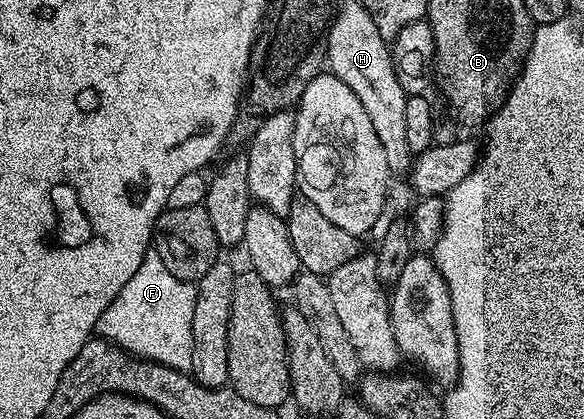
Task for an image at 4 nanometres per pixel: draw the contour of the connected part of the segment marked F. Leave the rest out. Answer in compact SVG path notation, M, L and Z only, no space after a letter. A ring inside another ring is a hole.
M150 248L135 276L123 284L119 296L103 308L96 333L106 342L114 342L121 350L150 364L166 366L182 372L192 371L191 320L195 320L196 285L179 280L167 272L167 264L159 260L156 250Z

